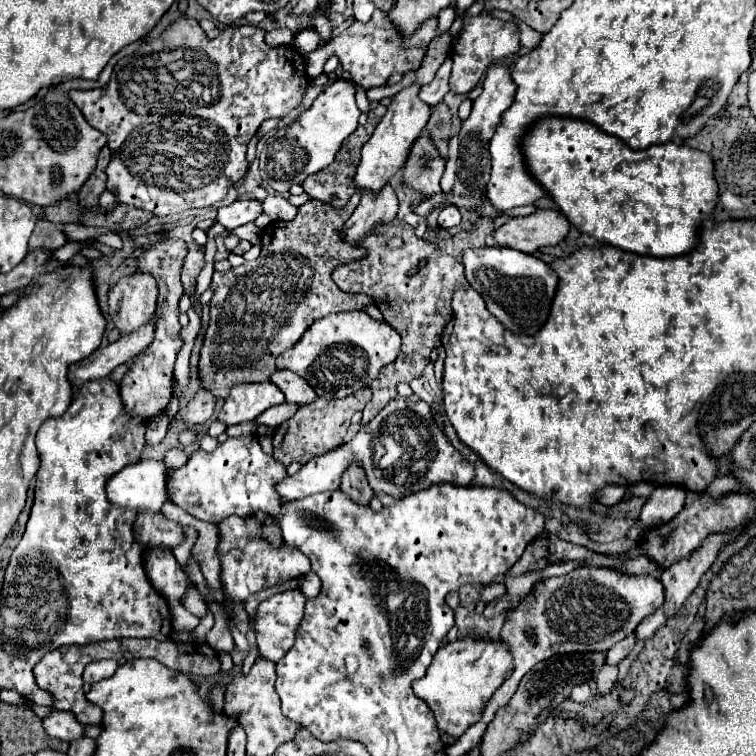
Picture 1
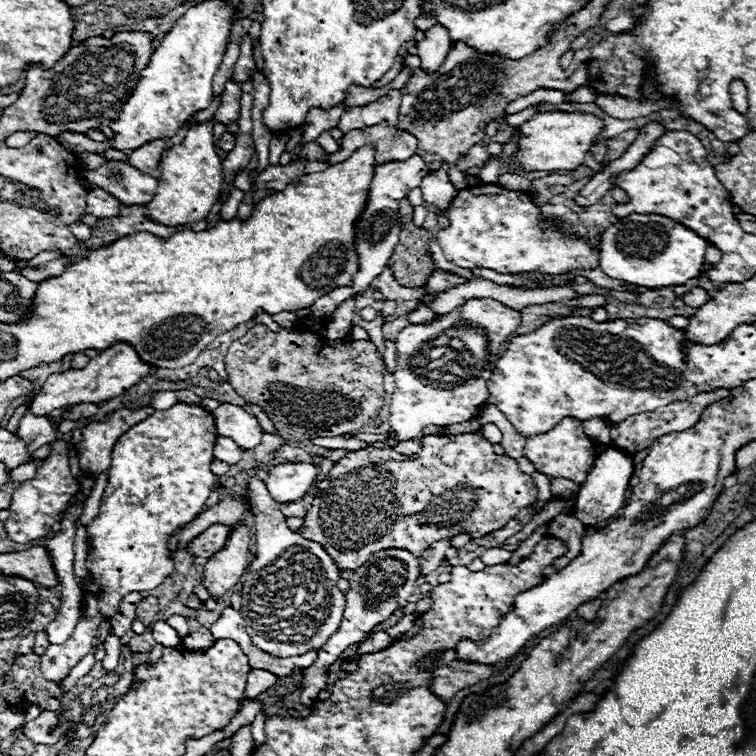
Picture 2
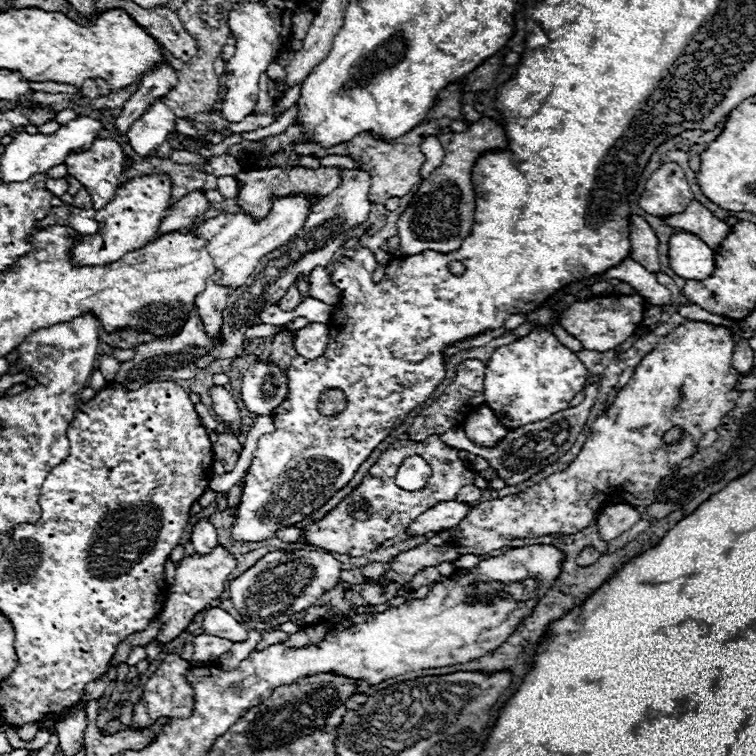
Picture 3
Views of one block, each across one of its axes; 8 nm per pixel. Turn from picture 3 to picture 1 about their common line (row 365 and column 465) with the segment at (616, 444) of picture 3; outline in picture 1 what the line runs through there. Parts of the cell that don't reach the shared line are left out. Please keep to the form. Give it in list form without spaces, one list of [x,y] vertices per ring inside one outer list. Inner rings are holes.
[[[456,640],[442,644],[434,654],[434,660],[424,678],[414,680],[414,694],[424,698],[430,704],[430,710],[436,716],[442,740],[446,746],[454,744],[460,734],[464,734],[472,724],[482,718],[482,710],[494,692],[504,684],[512,674],[512,654],[502,642],[490,640]]]

